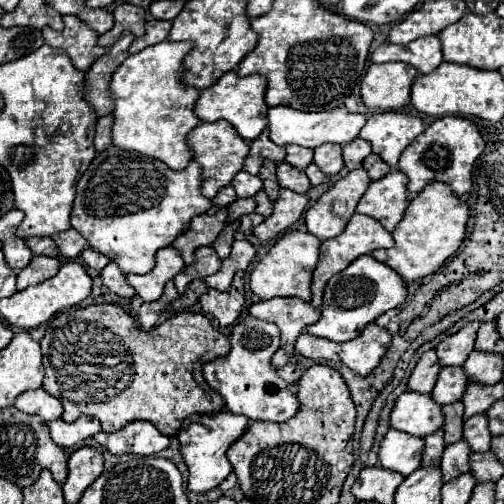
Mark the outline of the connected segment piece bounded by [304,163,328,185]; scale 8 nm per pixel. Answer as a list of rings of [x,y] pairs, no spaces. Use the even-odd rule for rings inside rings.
[[[310,163],[310,165],[304,169],[304,173],[308,175],[308,179],[310,179],[312,185],[320,185],[320,183],[326,183],[326,181],[328,181],[328,177],[326,177],[314,163]]]

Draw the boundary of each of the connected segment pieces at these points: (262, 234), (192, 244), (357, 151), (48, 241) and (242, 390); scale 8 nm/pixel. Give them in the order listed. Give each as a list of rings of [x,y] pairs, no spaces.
[[[280,189],[280,197],[274,203],[274,211],[264,223],[254,227],[254,235],[258,239],[274,239],[278,233],[286,231],[292,223],[296,223],[308,205],[308,195],[300,195],[290,189]]]
[[[222,207],[216,213],[204,213],[204,215],[196,215],[188,229],[184,233],[180,233],[176,237],[176,241],[172,243],[174,249],[180,251],[184,263],[194,263],[194,251],[202,245],[212,245],[214,237],[222,231],[224,223],[226,223],[226,215],[228,211]]]
[[[356,137],[350,143],[346,143],[344,145],[344,153],[342,153],[342,157],[344,157],[344,169],[352,171],[354,167],[360,167],[362,161],[364,161],[364,157],[370,155],[370,153],[372,153],[370,143],[364,141],[364,139],[360,139],[360,137]]]
[[[32,237],[32,239],[26,239],[26,245],[34,255],[52,255],[52,257],[58,255],[58,249],[52,237]]]
[[[248,317],[246,321],[234,325],[230,335],[230,353],[216,357],[214,361],[204,363],[206,383],[218,391],[224,399],[224,405],[230,413],[248,417],[250,421],[276,421],[284,423],[298,411],[298,399],[294,389],[276,375],[276,369],[270,365],[270,357],[280,345],[280,331],[274,323]]]

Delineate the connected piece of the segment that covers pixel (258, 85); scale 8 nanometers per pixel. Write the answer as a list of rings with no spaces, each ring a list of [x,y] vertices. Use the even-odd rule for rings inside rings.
[[[230,71],[230,73],[222,75],[212,87],[208,87],[206,91],[200,93],[200,97],[194,105],[194,113],[198,115],[200,121],[208,121],[208,123],[224,119],[224,121],[232,123],[232,127],[240,133],[240,137],[244,137],[246,141],[252,141],[268,125],[268,121],[266,121],[268,105],[264,103],[264,89],[266,89],[266,79],[262,75],[240,77],[234,71]]]

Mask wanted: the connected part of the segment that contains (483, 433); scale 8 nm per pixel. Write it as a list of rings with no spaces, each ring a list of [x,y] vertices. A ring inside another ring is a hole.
[[[474,415],[462,427],[462,439],[470,445],[474,453],[486,453],[490,449],[490,431],[486,425],[486,415]]]

